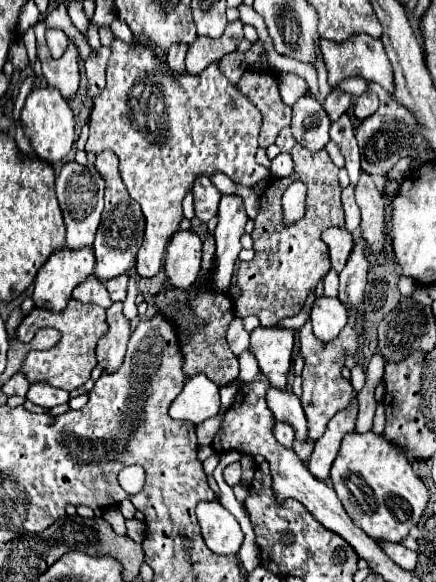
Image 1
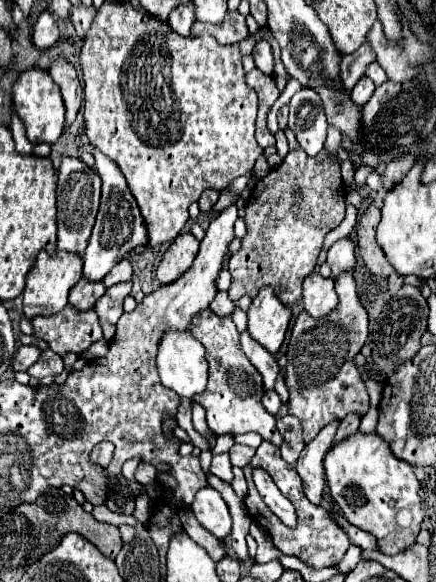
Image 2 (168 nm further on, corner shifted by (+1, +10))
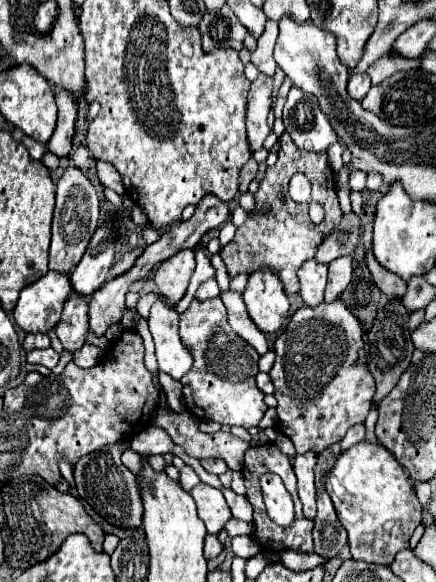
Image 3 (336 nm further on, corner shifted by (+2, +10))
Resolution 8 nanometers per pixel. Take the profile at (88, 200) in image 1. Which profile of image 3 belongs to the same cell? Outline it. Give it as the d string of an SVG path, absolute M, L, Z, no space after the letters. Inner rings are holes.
M67 167L56 183L55 215L53 215L53 239L49 251L49 269L71 273L81 261L95 229L99 225L99 197L95 185L77 167Z

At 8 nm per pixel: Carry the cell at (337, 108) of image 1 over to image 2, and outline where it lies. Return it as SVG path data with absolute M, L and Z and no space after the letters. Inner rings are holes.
M366 43L358 51L354 51L352 55L342 57L340 73L342 73L342 83L344 83L344 87L348 91L352 91L352 87L366 73L366 69L368 69L370 63L374 63L374 51Z

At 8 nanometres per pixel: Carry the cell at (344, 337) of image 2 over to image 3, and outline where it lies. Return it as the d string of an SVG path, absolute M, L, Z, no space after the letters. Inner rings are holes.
M335 299L331 303L321 303L313 309L303 307L295 311L287 329L275 341L277 361L269 371L269 375L273 379L275 397L279 401L277 429L289 435L297 453L307 453L307 451L321 453L331 443L341 441L349 427L365 421L375 393L375 379L365 365L355 367L355 361L359 359L359 349L363 347L361 335L363 331L359 319L349 311L349 307L341 299Z

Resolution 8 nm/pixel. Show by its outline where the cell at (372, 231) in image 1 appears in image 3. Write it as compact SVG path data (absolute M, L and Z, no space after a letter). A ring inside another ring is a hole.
M367 249L367 253L365 253L365 263L367 263L367 267L369 267L371 275L373 275L375 285L381 289L381 293L385 293L389 299L405 295L405 285L407 283L401 277L397 277L395 273L381 267L381 263L373 257L371 249Z

